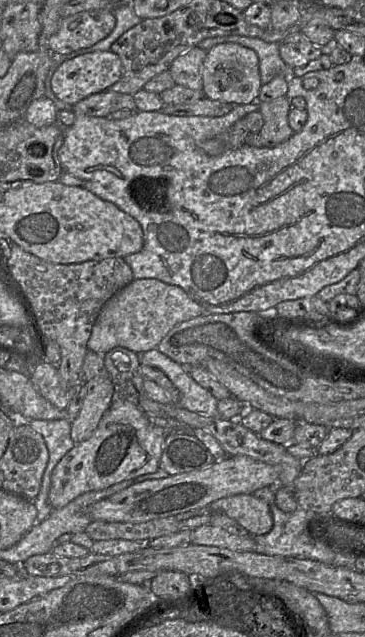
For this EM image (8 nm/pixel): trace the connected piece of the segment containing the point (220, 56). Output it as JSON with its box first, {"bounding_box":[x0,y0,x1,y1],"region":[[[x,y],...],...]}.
{"bounding_box":[202,42,263,105],"region":[[[231,42],[217,44],[208,50],[203,63],[202,79],[202,90],[205,97],[233,105],[244,105],[257,101],[263,85],[256,52]]]}

